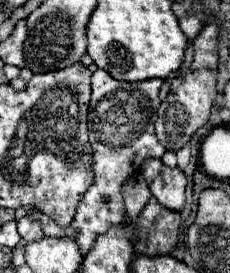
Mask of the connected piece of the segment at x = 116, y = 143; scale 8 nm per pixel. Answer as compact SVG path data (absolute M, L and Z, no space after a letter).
M96 70L92 76L92 100L90 100L90 112L88 112L88 128L90 128L90 146L94 154L94 184L84 194L76 218L68 228L58 228L52 220L46 220L42 212L34 212L34 220L40 222L42 232L52 238L72 238L80 252L86 254L96 236L104 234L110 226L120 224L126 216L126 208L120 196L120 186L140 170L140 164L146 158L162 158L166 152L164 146L158 142L154 134L154 118L156 108L160 104L158 92L160 92L162 80L152 78L144 82L118 82L112 76L108 76L104 70Z

